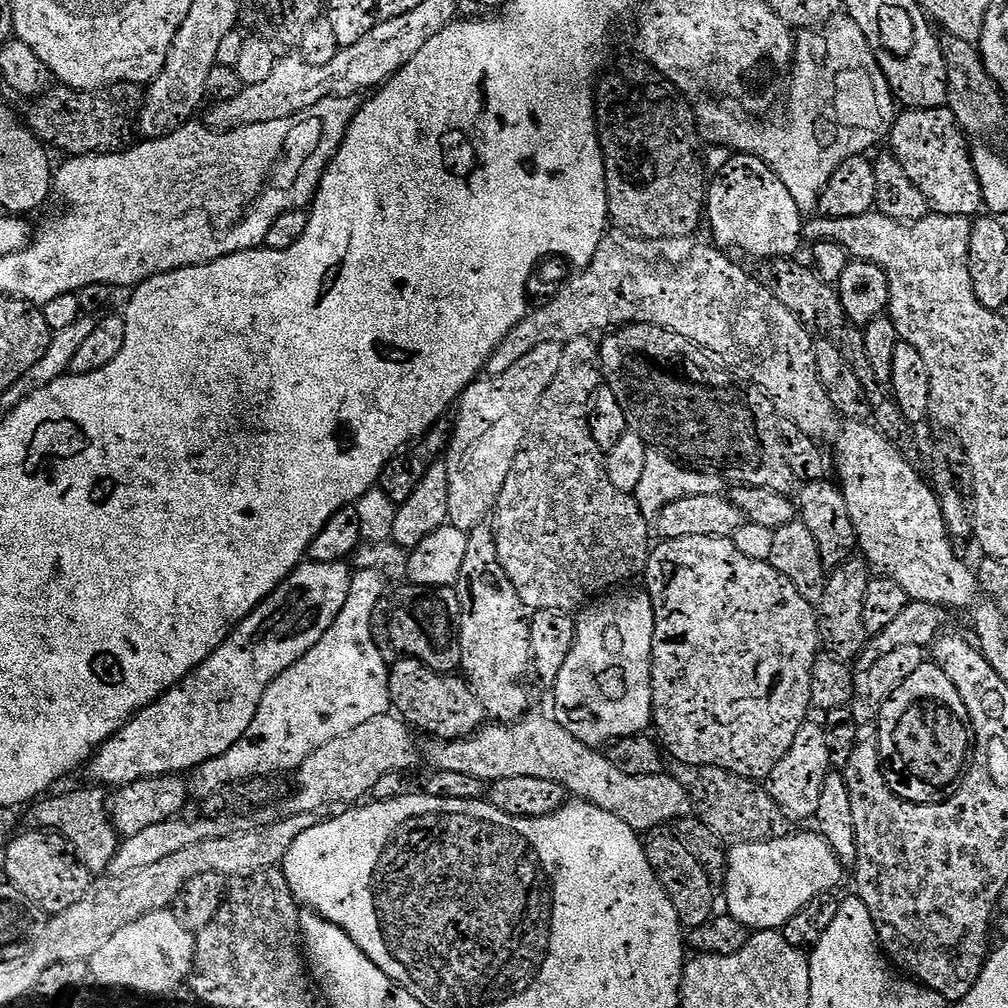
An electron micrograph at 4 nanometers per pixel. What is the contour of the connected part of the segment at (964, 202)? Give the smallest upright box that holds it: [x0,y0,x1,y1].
[890,106,985,218]

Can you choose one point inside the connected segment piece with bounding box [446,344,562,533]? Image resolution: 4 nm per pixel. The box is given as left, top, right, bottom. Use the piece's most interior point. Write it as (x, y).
(496, 412)

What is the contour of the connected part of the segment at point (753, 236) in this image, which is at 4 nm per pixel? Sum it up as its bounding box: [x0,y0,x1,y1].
[706,154,806,261]

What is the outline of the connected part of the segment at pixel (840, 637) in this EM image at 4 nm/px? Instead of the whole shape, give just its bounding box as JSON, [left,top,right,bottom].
[818,558,874,661]

